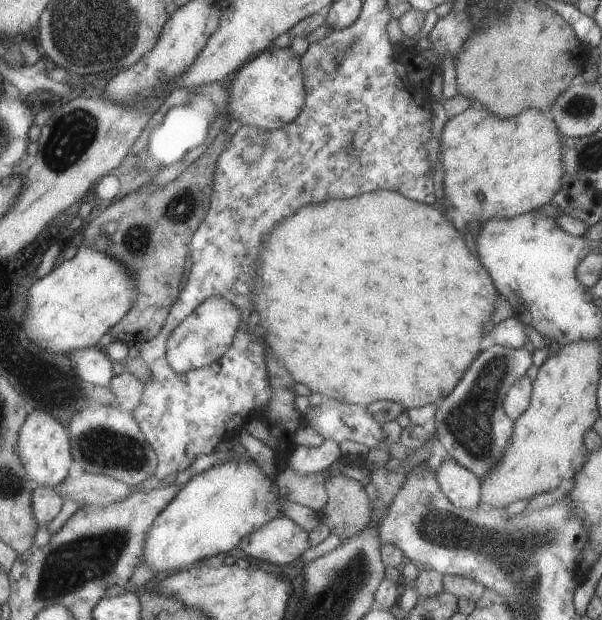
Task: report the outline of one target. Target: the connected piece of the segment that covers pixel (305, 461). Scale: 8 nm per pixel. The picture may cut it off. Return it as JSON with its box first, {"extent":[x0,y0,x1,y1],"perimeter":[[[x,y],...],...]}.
{"extent":[286,439,342,475],"perimeter":[[[330,439],[321,447],[300,446],[291,456],[286,468],[291,468],[301,475],[313,475],[327,472],[342,457],[340,443]]]}

